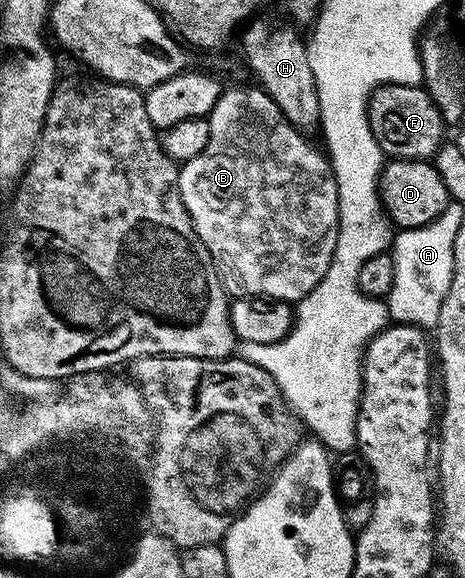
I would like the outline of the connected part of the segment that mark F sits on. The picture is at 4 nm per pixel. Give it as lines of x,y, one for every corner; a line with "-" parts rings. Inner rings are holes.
382,84
366,103
366,117
382,153
395,160
429,161
435,150
444,143
442,115
425,87

